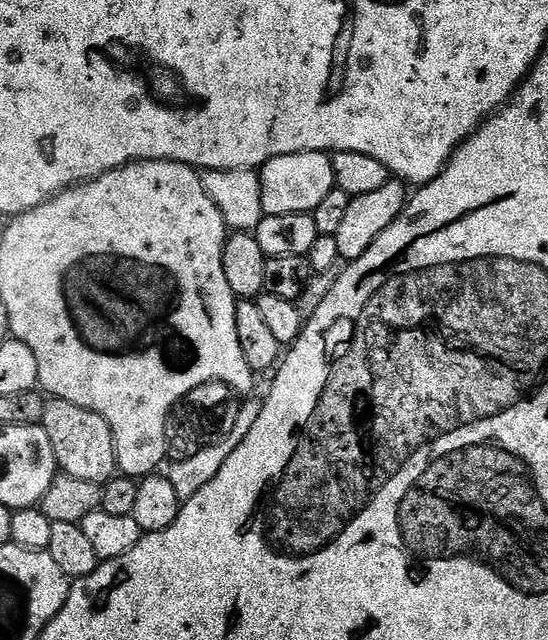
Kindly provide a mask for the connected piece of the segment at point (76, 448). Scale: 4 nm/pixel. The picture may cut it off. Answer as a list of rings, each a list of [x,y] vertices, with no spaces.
[[[50,399],[45,406],[43,427],[47,438],[51,438],[51,450],[55,450],[57,467],[64,475],[102,486],[118,475],[113,431],[99,414],[83,410],[83,406],[75,406],[75,402]]]

